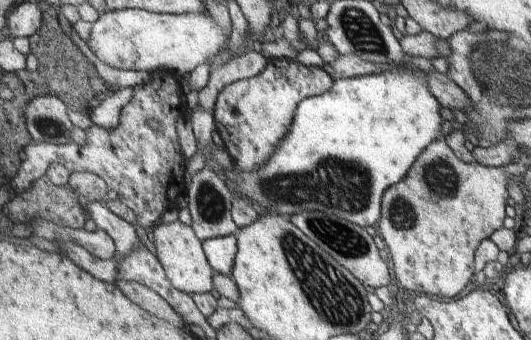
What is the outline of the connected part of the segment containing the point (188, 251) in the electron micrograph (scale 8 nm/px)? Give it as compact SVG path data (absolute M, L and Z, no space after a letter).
M177 219L169 223L157 223L153 229L154 246L156 248L156 256L159 258L161 265L169 277L169 281L189 294L196 292L213 291L213 276L216 274L204 249L203 241L201 241L197 231L193 229L193 225L184 225Z

